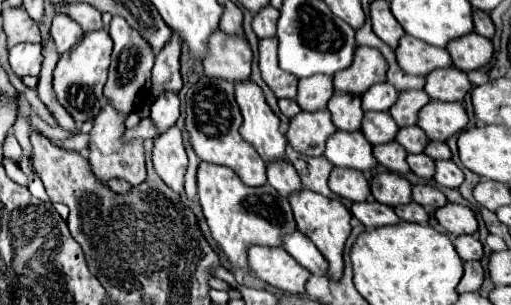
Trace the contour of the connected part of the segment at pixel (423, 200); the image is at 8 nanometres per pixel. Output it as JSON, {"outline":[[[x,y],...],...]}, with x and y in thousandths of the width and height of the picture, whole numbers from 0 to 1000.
{"outline":[[[832,603],[832,610],[808,610],[808,662],[836,682],[863,682],[875,669],[875,649],[859,616]]]}

